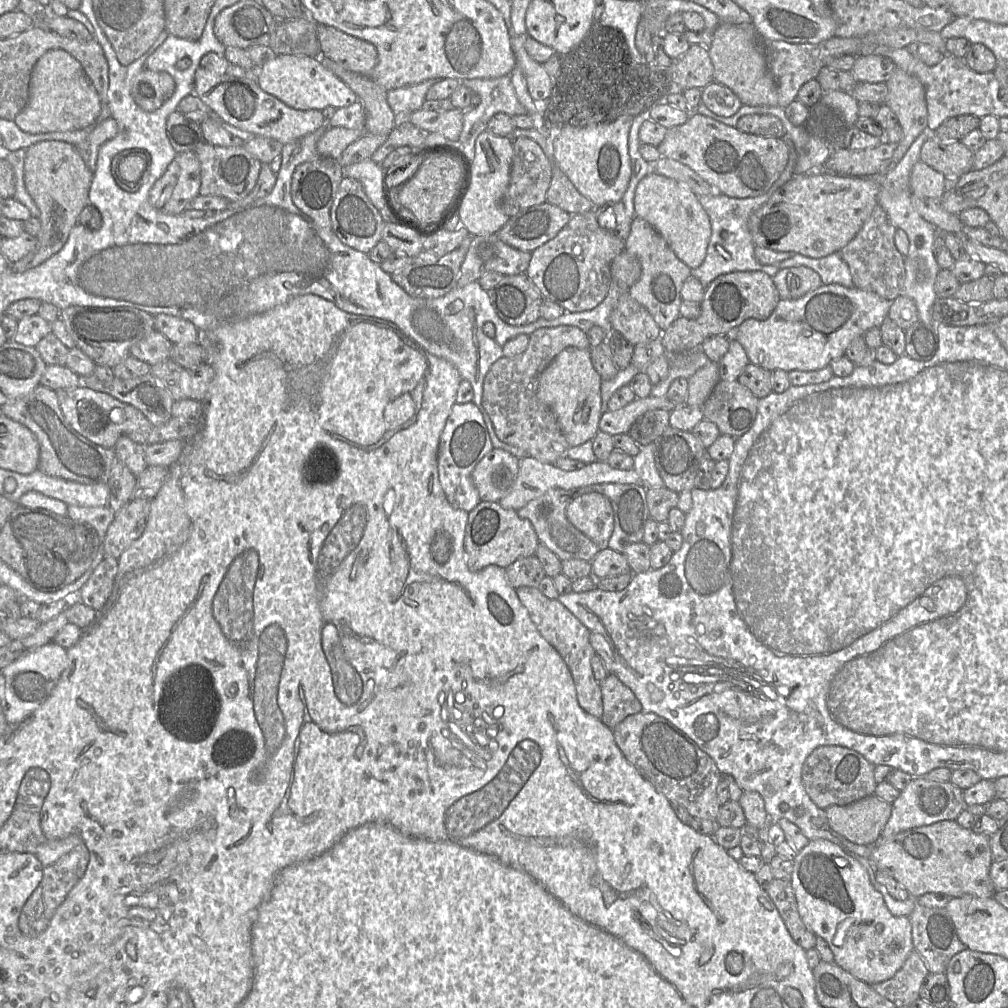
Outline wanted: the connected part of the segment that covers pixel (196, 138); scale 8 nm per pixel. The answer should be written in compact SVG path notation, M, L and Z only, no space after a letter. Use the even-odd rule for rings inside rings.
M178 111L172 112L166 121L166 131L177 153L195 152L206 143L200 124L188 119Z

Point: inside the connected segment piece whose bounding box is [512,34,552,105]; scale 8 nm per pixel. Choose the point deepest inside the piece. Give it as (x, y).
(539, 83)

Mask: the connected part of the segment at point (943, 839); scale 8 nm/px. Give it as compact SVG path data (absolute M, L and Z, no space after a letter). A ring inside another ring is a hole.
M943 820L890 838L880 838L871 845L869 861L874 870L893 877L914 899L926 893L989 898L996 892L990 878L992 852L989 837L960 826L956 820Z

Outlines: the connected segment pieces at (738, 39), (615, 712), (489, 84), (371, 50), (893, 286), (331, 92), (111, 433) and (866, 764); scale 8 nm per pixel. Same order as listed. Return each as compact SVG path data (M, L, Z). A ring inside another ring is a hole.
M720 23L708 48L714 67L714 81L730 88L747 106L778 106L776 83L766 64L760 35L753 23Z
M609 673L599 683L603 706L600 720L611 730L626 717L642 711L642 706L634 693L615 674Z
M510 75L460 81L479 97L477 106L463 111L465 129L455 140L460 144L470 145L470 150L474 150L476 138L486 130L488 121L493 115L497 113L506 113L509 116L526 114L525 108L516 96ZM472 125L475 128L473 132L469 131L469 126Z
M317 25L317 37L321 58L368 77L377 64L377 50L370 42L327 25Z
M878 205L855 238L839 252L849 267L855 287L872 291L890 302L903 293L905 281L905 257L895 245L896 230L887 213Z
M277 55L258 69L256 83L266 93L297 110L322 111L328 106L341 108L350 106L358 100L357 95L318 57Z
M86 387L63 389L56 393L65 420L76 432L91 442L104 448L112 448L119 438L127 437L136 443L148 444L154 426L134 406L121 402L109 394Z
M820 746L814 749L802 766L802 781L812 801L821 809L833 805L849 805L874 795L877 782L875 765L860 753L841 746Z

